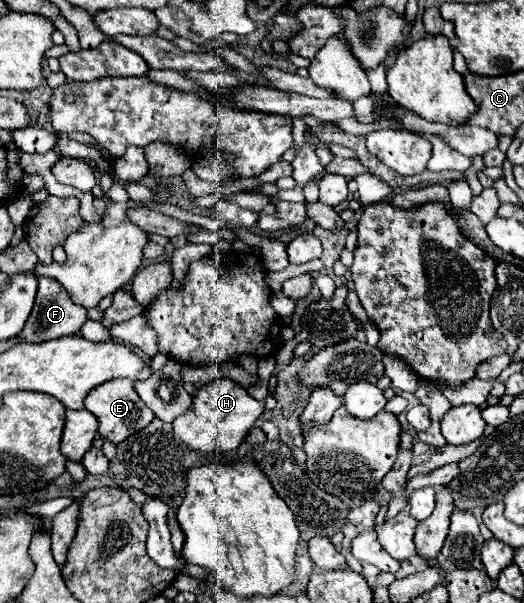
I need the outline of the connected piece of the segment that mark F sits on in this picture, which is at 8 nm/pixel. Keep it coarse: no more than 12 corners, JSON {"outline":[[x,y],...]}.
{"outline":[[38,277],[34,309],[18,337],[76,335],[86,309],[56,279]]}

